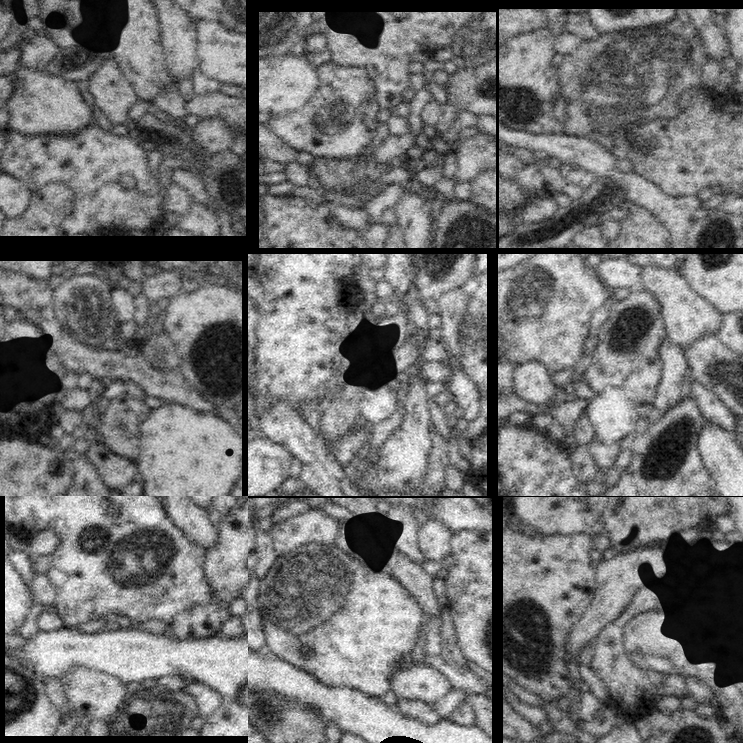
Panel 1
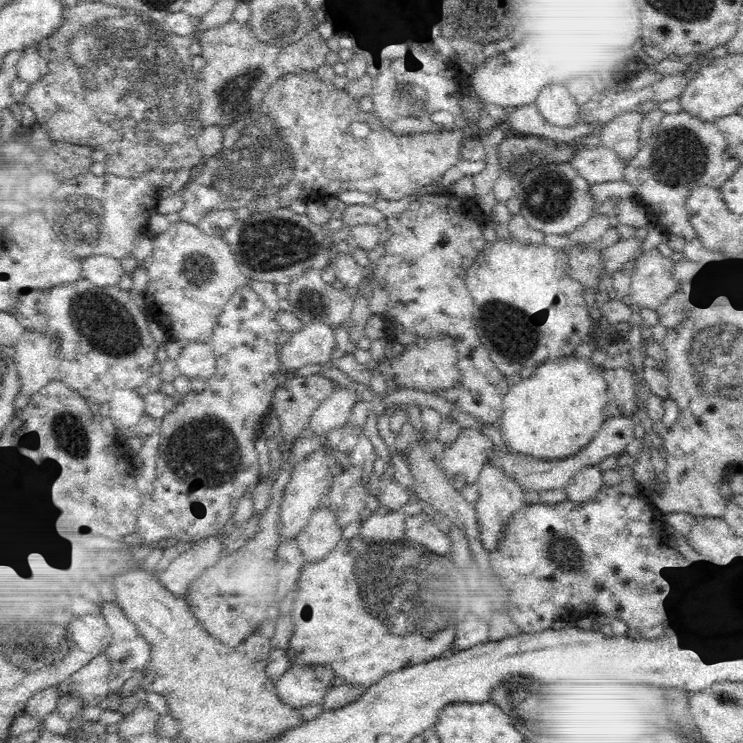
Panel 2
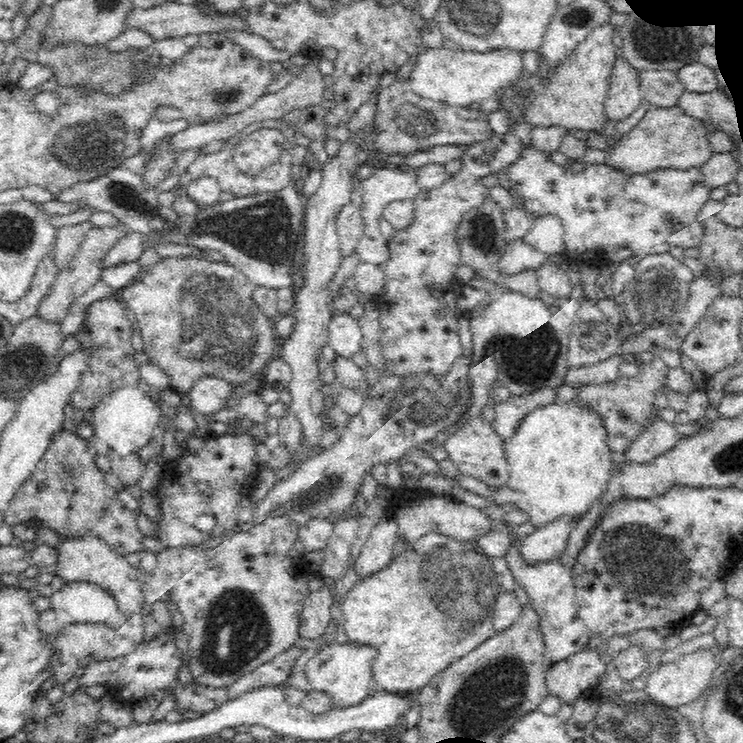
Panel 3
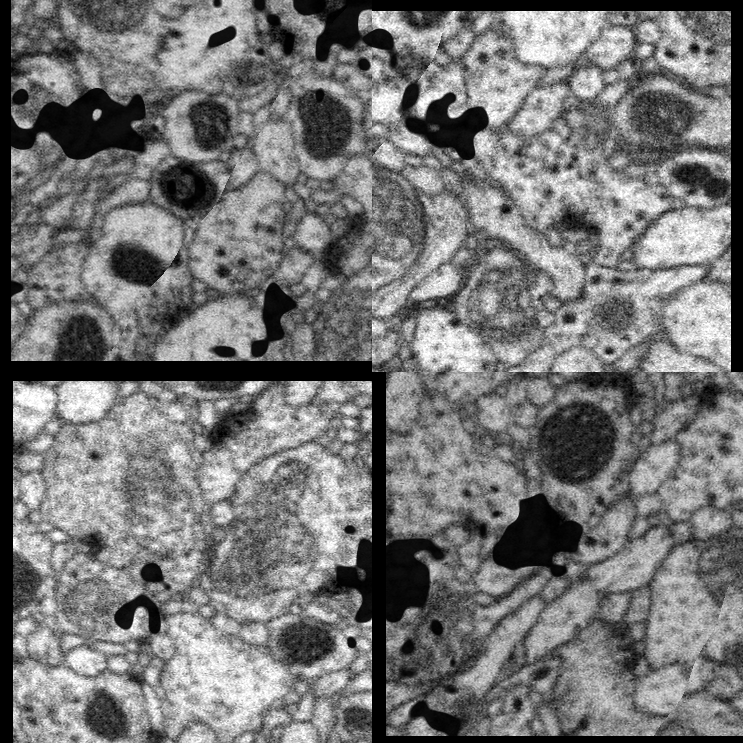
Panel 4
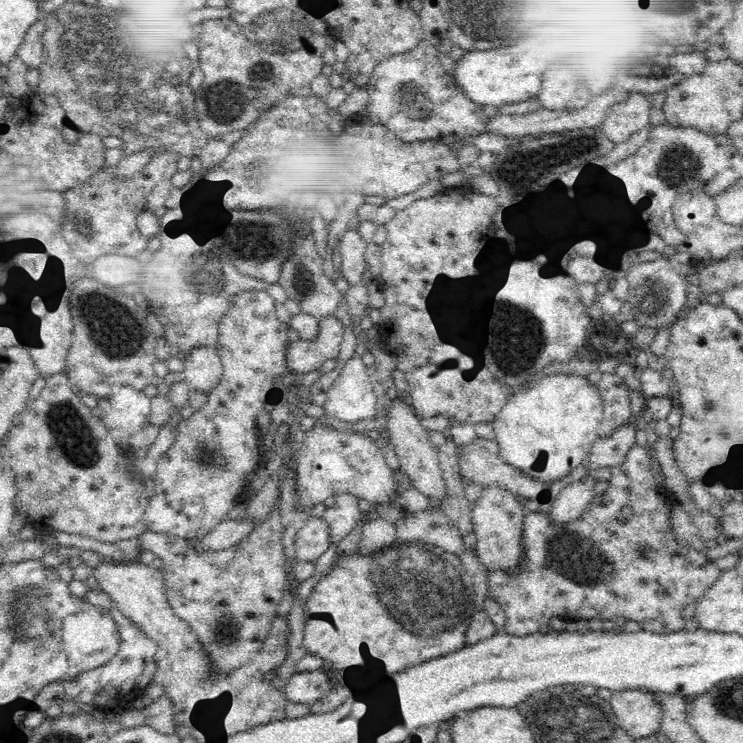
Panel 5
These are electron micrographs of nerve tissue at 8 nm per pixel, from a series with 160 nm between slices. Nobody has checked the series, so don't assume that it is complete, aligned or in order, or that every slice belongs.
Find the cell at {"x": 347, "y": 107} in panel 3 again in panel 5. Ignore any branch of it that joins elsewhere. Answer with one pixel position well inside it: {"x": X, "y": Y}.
{"x": 374, "y": 18}

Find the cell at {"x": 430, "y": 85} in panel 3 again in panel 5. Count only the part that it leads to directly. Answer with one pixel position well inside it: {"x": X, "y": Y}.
{"x": 506, "y": 76}

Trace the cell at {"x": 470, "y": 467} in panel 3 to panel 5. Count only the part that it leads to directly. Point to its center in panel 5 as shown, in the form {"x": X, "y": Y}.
{"x": 481, "y": 463}

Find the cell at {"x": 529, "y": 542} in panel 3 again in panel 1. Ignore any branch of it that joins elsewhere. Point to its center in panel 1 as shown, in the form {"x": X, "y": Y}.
{"x": 192, "y": 519}

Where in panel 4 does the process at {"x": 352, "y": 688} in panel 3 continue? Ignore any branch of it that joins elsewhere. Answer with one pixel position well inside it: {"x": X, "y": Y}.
{"x": 669, "y": 692}

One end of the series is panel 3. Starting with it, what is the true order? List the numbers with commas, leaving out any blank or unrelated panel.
3, 1, 5, 2, 4

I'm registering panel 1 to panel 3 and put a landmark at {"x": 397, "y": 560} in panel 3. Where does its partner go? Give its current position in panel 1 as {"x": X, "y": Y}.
{"x": 353, "y": 571}

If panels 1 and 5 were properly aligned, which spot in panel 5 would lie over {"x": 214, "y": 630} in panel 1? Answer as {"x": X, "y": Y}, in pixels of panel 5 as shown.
{"x": 532, "y": 638}

